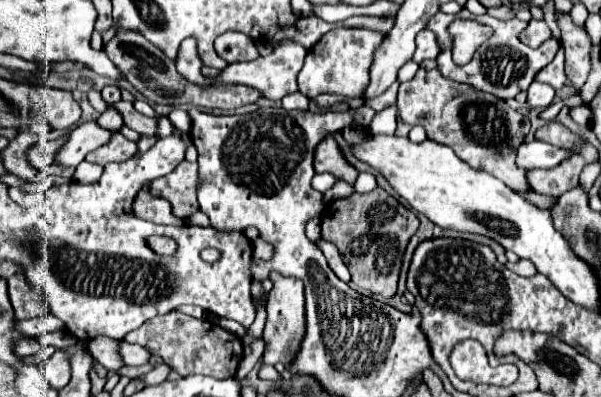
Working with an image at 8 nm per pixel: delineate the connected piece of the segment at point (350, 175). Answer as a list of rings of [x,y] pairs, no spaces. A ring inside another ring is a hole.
[[[326,136],[326,140],[322,140],[322,144],[318,144],[318,148],[314,152],[314,170],[318,174],[330,172],[338,180],[344,180],[348,184],[354,184],[358,178],[356,168],[352,168],[344,160],[344,156],[342,156],[342,152],[340,152],[340,148],[332,136]]]

